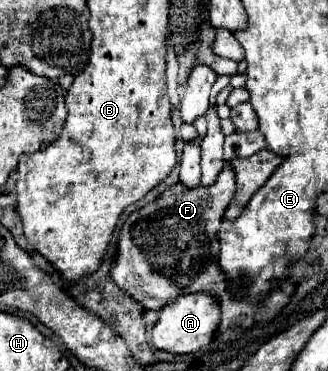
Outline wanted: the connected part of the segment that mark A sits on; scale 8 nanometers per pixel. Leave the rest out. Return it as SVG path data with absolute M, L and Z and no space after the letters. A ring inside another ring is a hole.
M211 295L175 297L159 311L159 319L153 327L153 345L159 351L167 351L173 355L197 353L201 347L213 341L217 321L219 321L219 311L215 311L215 299L211 299Z

